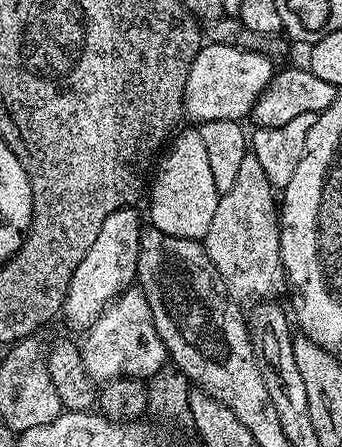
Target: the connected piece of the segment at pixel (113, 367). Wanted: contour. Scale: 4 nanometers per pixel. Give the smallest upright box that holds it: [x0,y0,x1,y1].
[79,289,169,381]

